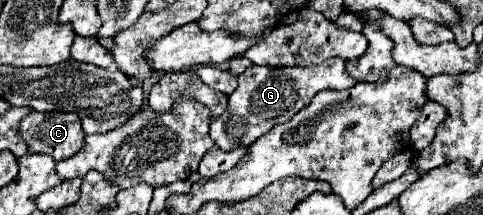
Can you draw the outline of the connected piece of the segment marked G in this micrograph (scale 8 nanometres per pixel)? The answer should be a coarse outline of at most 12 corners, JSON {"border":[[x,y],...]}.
{"border":[[343,58],[251,66],[211,122],[223,150],[291,120],[319,90],[357,82]]}

